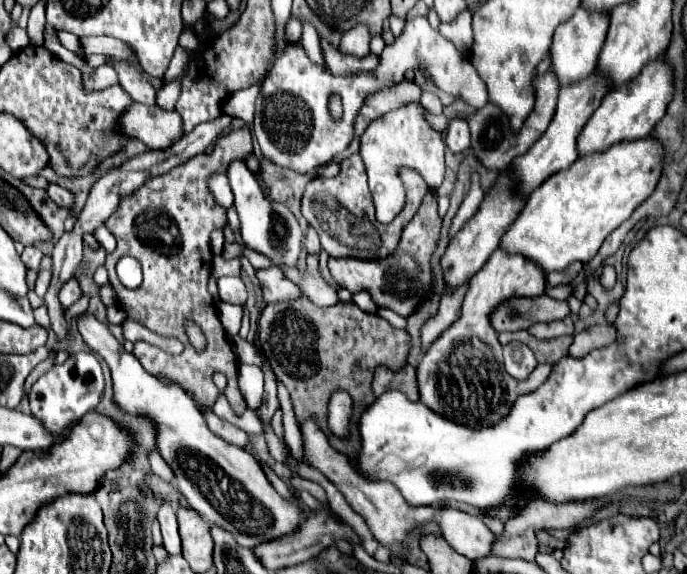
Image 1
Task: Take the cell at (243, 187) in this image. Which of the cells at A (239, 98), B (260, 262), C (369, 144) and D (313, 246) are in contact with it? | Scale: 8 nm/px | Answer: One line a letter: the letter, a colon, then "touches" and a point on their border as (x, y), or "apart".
A: apart
B: touches (260, 254)
C: apart
D: touches (304, 241)

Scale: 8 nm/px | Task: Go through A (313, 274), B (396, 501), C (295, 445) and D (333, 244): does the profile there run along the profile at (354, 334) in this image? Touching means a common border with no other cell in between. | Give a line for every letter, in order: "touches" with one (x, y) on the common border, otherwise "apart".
A: touches (316, 304)
B: touches (328, 442)
C: touches (291, 402)
D: apart

